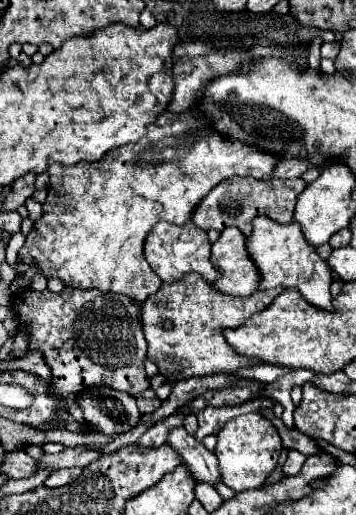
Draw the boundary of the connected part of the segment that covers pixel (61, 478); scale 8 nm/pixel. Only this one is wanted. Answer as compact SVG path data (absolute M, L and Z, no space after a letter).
M60 468L60 470L54 470L46 480L44 480L44 486L46 488L60 488L60 486L66 486L70 482L74 482L78 476L80 476L80 468Z

